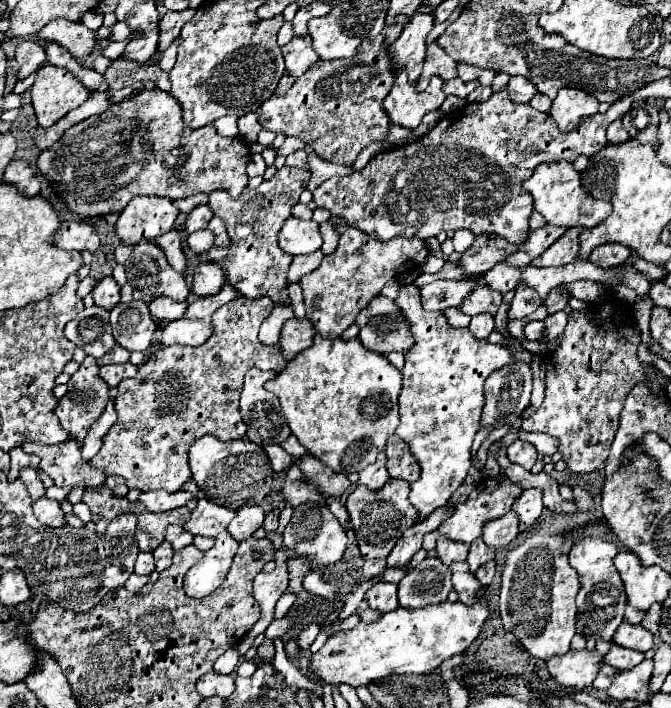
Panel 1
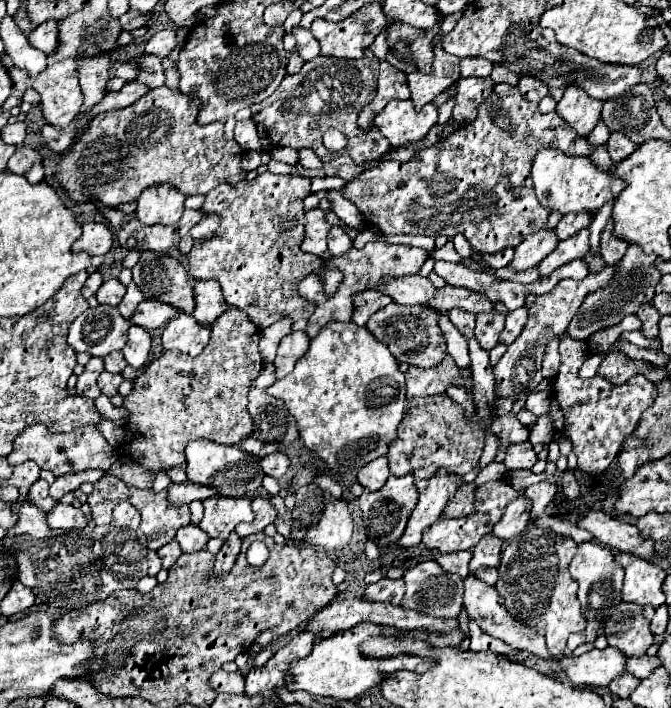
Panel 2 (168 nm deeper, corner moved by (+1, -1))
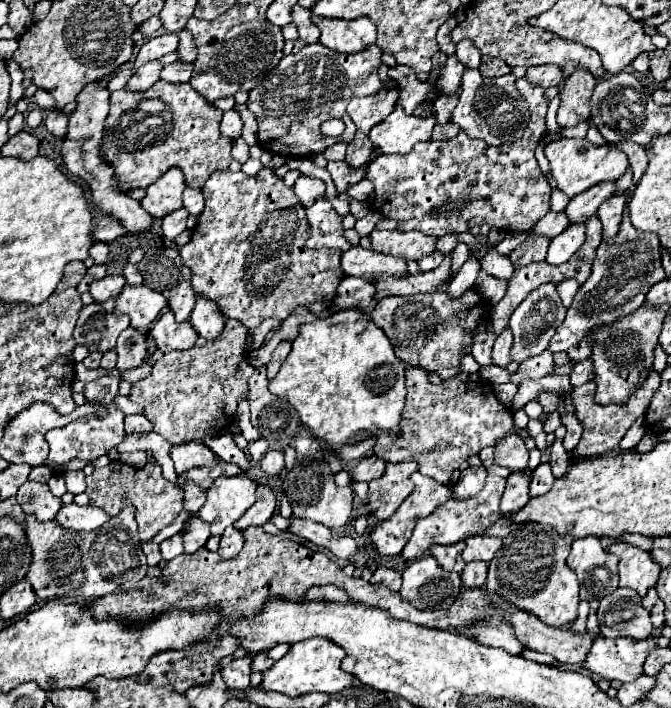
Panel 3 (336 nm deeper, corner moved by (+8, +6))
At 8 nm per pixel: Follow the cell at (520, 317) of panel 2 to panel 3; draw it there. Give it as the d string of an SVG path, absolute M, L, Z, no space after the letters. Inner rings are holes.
M504 327L504 329L500 331L500 335L496 337L494 349L492 349L492 361L494 361L498 367L506 367L506 365L510 363L510 359L508 359L510 345L512 345L512 331L510 331L510 327Z

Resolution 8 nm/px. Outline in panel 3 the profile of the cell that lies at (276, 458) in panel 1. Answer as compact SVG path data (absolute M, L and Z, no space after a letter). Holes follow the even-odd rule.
M266 451L266 455L260 461L260 467L268 475L278 475L284 469L284 453L282 451Z

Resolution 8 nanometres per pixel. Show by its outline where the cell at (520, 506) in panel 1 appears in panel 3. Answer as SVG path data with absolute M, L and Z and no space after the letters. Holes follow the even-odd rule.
M548 463L538 465L538 467L534 469L532 481L530 481L530 493L532 493L532 497L550 491L550 489L552 489L552 483L554 483L554 477L552 477L550 465L548 465Z

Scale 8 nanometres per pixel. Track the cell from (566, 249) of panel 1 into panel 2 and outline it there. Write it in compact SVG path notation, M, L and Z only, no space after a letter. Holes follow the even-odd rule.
M581 230L573 238L561 240L557 244L557 248L545 260L539 262L539 272L541 272L541 276L549 276L559 266L563 266L571 260L583 258L587 252L589 252L589 230Z

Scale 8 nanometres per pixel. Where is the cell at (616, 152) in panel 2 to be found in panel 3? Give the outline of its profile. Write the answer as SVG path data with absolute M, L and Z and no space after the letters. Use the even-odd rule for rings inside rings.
M630 141L610 143L610 147L620 149L620 151L622 151L622 153L628 157L628 163L630 163L630 169L632 169L634 179L640 179L640 175L644 173L644 167L646 167L646 155L644 155L644 147L640 147L638 143L630 143Z

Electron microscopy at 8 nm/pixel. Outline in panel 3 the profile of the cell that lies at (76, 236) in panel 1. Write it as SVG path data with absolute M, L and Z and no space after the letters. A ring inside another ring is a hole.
M106 217L106 219L102 219L102 223L96 227L96 231L92 231L92 237L94 237L96 241L110 243L110 241L114 241L116 237L120 237L120 235L124 235L124 233L126 233L124 227L122 227L116 219Z

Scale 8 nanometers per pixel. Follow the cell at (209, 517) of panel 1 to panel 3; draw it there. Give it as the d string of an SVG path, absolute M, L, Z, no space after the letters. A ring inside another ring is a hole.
M248 475L220 477L206 491L206 503L198 517L212 527L212 535L222 535L228 525L240 519L254 505L254 491L258 483Z

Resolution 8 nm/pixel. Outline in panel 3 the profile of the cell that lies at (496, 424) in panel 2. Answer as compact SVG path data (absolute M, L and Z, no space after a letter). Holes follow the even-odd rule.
M408 367L406 391L406 407L400 423L392 431L380 431L374 453L388 463L414 461L422 475L428 475L438 483L448 485L452 471L470 455L496 445L500 439L508 437L510 431L518 431L512 411L496 399L494 391L488 395L486 385L480 381L454 379L450 383L432 385L424 369Z

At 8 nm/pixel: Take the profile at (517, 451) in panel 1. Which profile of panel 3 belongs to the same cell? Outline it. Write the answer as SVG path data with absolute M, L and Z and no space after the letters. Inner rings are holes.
M508 435L508 439L502 439L494 449L496 449L494 461L498 465L504 465L512 471L528 467L528 449L520 435Z

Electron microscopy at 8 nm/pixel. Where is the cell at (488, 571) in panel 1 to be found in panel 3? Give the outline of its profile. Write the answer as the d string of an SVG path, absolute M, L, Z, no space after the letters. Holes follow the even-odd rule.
M484 561L466 563L466 567L462 571L462 585L482 587L486 583L486 573L488 573L488 563L484 563Z

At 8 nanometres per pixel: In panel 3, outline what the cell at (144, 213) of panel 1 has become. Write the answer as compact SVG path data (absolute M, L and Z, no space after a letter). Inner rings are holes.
M180 169L166 171L160 179L146 187L146 197L140 201L144 211L152 217L166 217L168 213L182 207L182 191L184 191L184 177Z

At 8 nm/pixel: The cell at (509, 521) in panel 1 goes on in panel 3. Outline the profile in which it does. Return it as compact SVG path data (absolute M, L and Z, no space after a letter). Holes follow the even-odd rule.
M518 471L508 475L506 489L502 495L502 505L500 505L502 515L514 515L516 511L520 511L528 503L528 499L530 499L528 483L530 483L530 477L524 477Z

